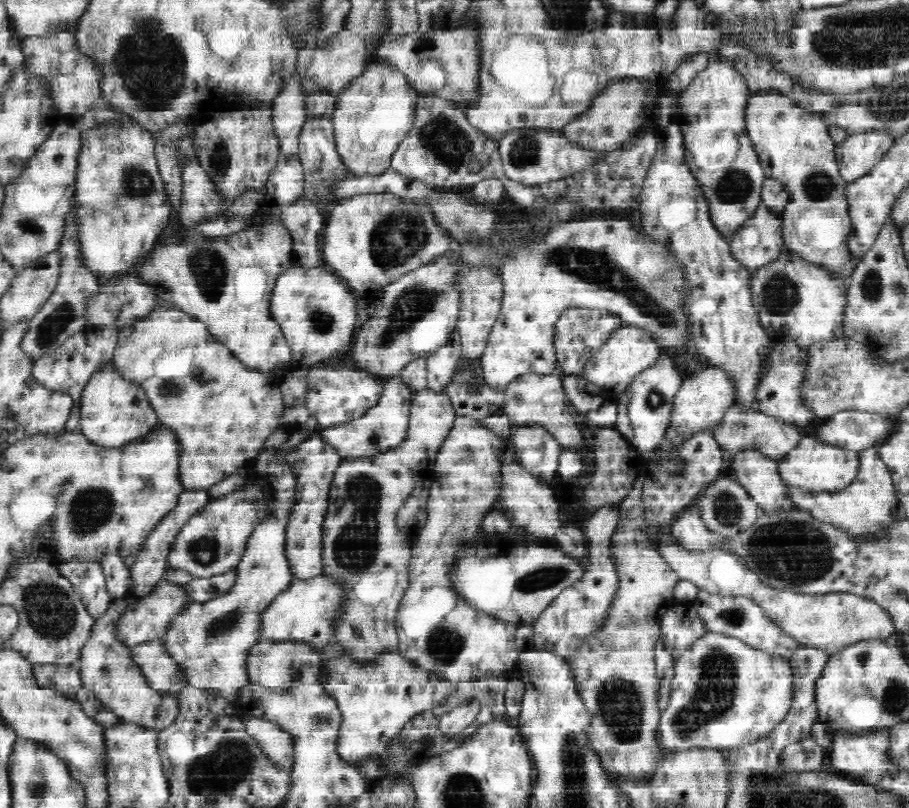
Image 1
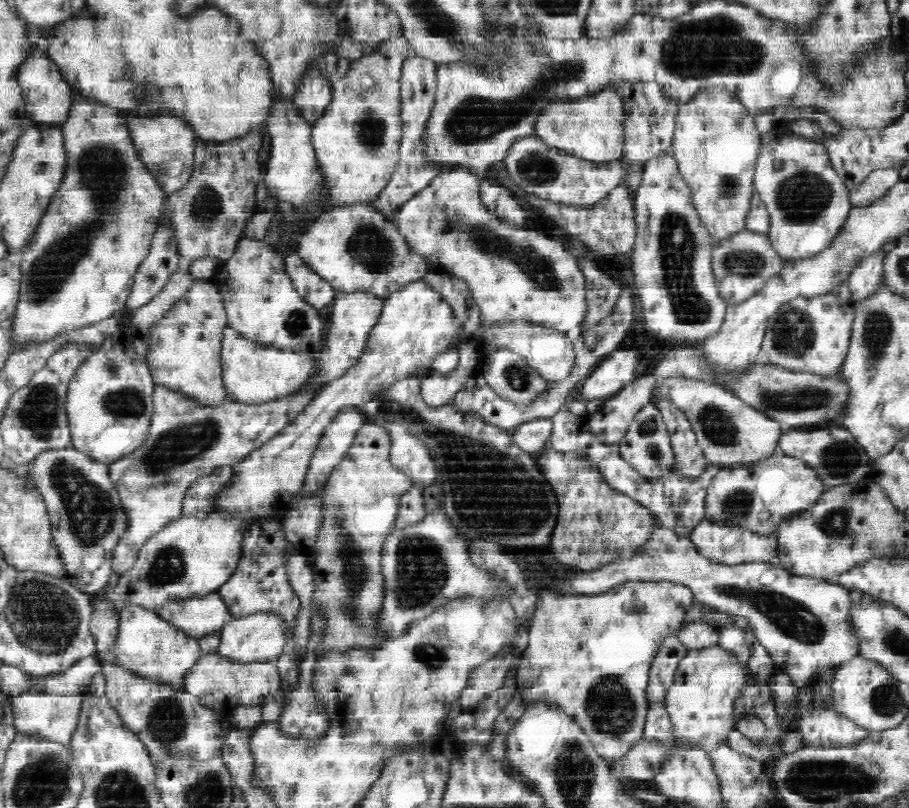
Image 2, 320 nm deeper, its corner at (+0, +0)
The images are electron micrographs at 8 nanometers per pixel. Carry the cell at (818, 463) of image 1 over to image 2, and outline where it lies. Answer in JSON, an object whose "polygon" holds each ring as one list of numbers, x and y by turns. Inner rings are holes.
{"polygon":[[775,452,763,461,750,464,732,464,728,468,722,468,707,488,705,520,747,527,747,530,755,531,756,534,764,536,775,535,774,532,776,532,780,522,784,522,788,516,792,516,796,512,801,513,803,510,808,510,825,490,827,488,823,479,815,473,815,470,812,470,812,467,808,467,804,460]]}

